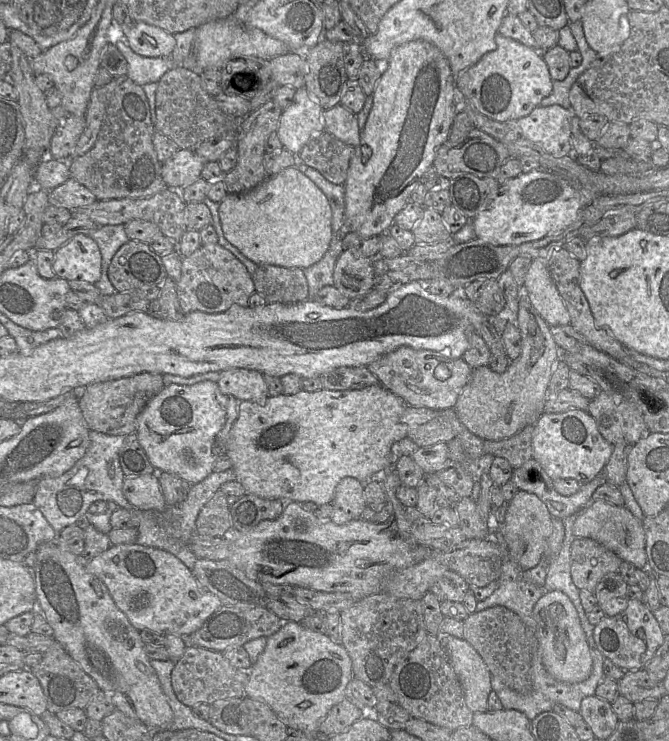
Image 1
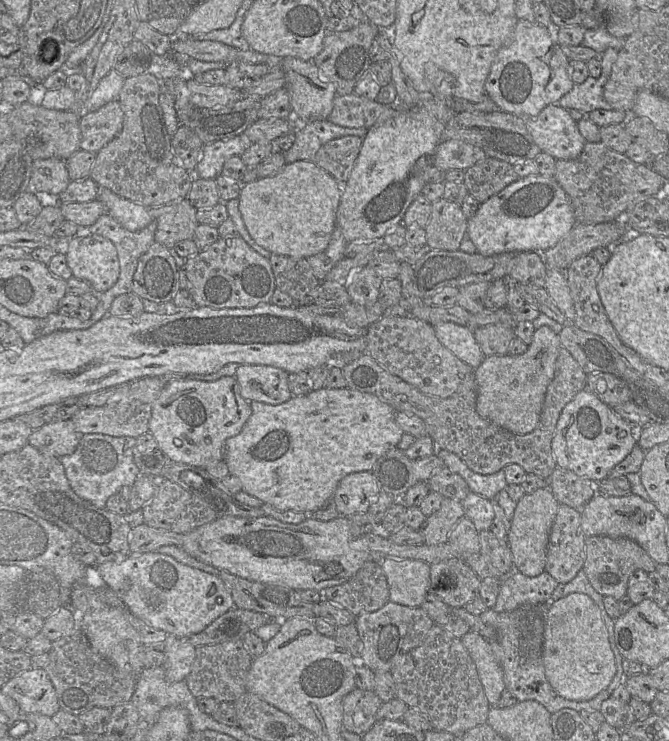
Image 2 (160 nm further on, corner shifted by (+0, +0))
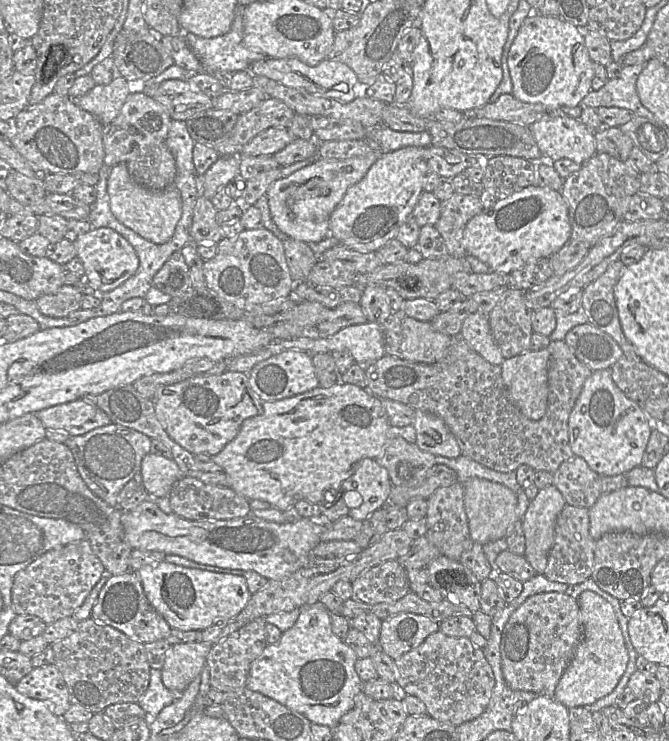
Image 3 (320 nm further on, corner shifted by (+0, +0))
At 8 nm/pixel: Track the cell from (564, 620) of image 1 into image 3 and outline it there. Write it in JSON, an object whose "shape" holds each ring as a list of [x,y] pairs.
{"shape":[[[583,591],[577,602],[583,637],[554,694],[554,698],[569,709],[593,704],[611,693],[625,672],[629,660],[624,637],[611,604],[592,591]]]}

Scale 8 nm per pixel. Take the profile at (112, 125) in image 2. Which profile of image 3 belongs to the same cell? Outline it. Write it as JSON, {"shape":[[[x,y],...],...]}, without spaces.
{"shape":[[[143,91],[132,92],[118,116],[103,126],[104,165],[113,166],[136,158],[143,150],[165,142],[173,119],[166,109]]]}

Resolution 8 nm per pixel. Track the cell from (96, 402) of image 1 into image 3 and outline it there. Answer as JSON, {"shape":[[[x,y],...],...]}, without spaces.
{"shape":[[[82,399],[42,409],[37,417],[47,429],[65,430],[70,436],[83,435],[112,422],[102,409]]]}

